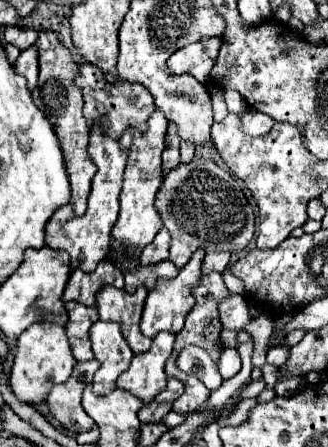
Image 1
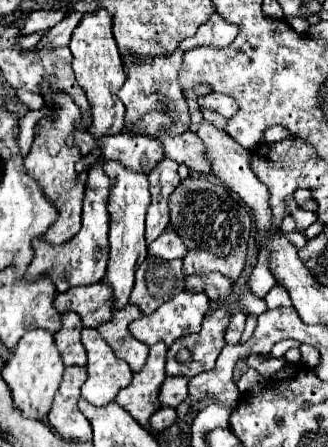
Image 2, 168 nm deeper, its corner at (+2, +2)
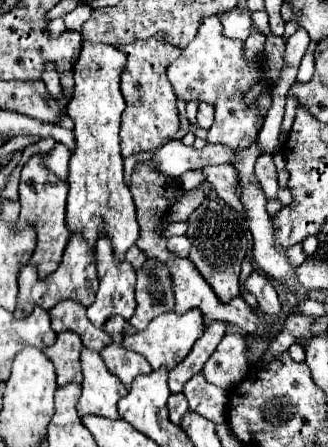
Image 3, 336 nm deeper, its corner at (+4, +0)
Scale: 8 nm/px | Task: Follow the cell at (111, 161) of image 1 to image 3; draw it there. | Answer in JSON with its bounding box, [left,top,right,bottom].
[14,233,100,319]

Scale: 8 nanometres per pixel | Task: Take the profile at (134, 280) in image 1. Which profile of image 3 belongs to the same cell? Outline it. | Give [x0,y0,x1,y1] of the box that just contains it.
[130,259,174,329]

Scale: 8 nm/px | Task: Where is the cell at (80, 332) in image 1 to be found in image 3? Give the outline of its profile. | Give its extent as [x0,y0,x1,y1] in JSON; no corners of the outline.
[46,331,82,385]

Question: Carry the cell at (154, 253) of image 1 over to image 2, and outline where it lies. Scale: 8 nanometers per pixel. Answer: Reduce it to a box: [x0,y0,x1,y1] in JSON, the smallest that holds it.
[148,233,186,259]

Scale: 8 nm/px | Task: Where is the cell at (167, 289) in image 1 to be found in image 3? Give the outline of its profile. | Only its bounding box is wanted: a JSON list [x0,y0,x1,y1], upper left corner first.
[124,309,204,369]

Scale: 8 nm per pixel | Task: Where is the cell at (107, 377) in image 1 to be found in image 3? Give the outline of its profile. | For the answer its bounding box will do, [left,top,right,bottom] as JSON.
[78,347,128,419]

